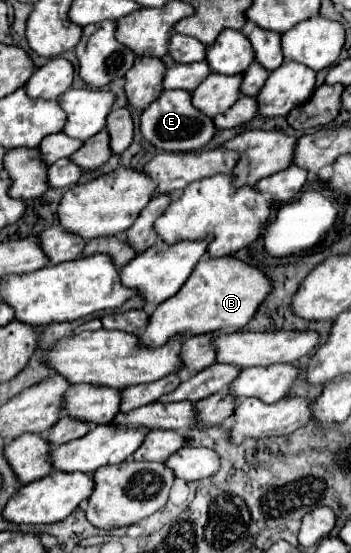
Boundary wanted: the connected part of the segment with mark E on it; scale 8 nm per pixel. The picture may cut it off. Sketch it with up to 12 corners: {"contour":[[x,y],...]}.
{"contour":[[163,90],[143,110],[147,142],[167,152],[199,150],[213,120],[185,90]]}

